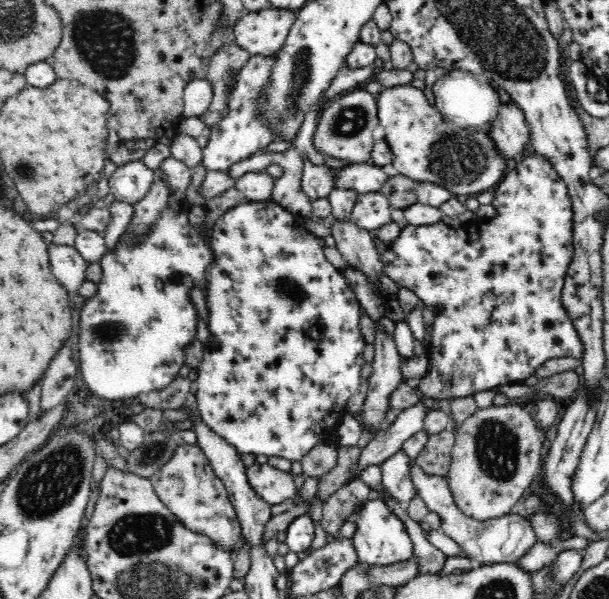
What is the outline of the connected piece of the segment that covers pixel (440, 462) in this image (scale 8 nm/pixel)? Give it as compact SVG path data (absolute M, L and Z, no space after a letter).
M445 429L439 433L429 434L427 443L416 458L417 465L427 475L446 477L451 464L451 453L454 444L454 433Z

